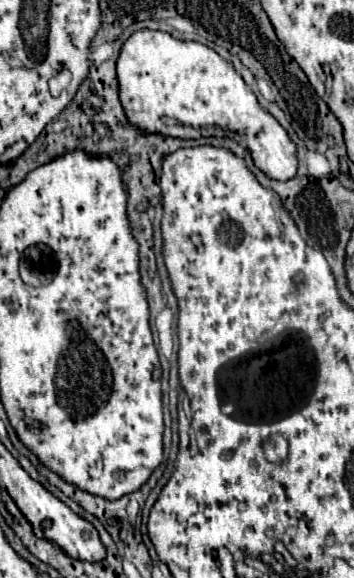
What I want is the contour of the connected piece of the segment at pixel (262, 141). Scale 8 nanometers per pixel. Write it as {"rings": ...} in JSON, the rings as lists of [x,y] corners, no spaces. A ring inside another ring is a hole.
{"rings":[[[138,30],[122,46],[118,58],[120,102],[128,120],[144,132],[174,136],[174,126],[166,126],[162,116],[176,118],[182,126],[218,126],[222,136],[246,142],[254,164],[274,180],[290,180],[298,170],[298,150],[280,122],[266,112],[250,86],[214,48],[178,40],[160,30]]]}

